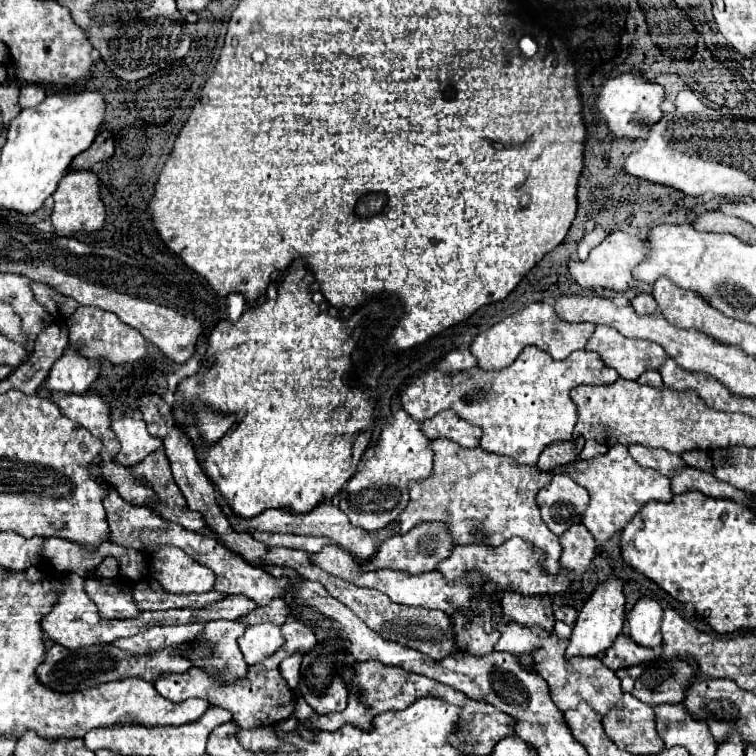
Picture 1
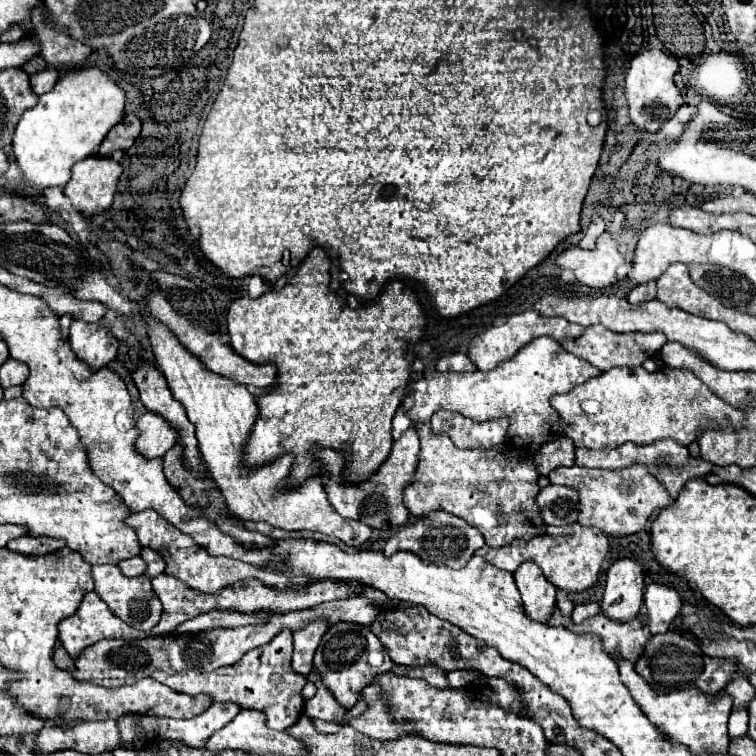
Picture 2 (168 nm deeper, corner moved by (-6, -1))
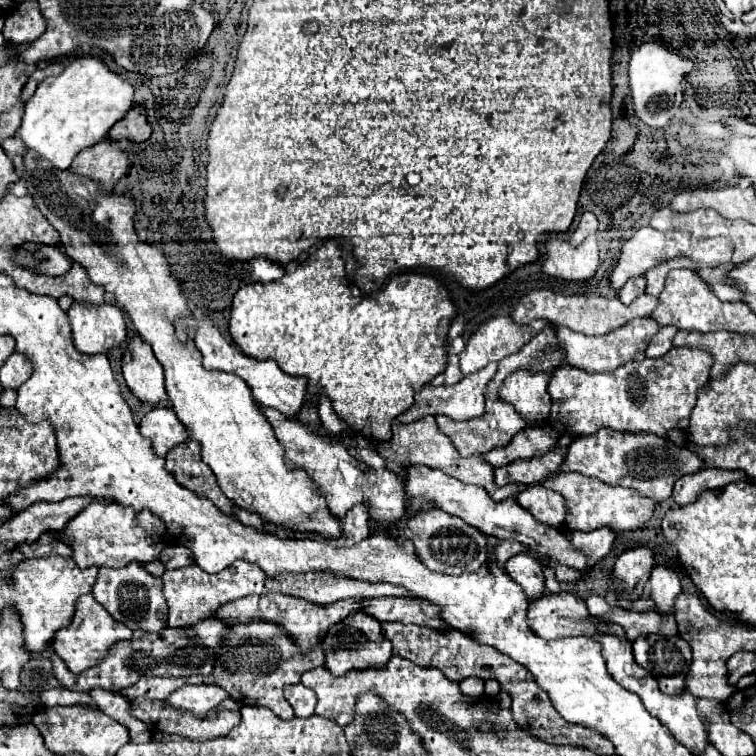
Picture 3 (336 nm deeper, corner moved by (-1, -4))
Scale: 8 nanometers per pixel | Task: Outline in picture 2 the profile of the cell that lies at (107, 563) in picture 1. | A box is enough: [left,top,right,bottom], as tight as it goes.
[118,556,146,576]

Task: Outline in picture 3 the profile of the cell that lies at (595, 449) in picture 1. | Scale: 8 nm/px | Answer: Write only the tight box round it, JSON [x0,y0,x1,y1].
[559,429,705,501]

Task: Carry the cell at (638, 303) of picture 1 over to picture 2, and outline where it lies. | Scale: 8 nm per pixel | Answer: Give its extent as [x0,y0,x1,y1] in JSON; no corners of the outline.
[628,282,656,304]

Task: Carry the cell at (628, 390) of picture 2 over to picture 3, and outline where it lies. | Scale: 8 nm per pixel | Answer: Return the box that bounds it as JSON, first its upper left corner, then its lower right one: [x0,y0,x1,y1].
[549,349,713,437]

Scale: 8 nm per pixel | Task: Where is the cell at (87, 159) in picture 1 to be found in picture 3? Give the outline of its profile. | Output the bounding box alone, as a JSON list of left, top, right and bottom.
[107,105,151,143]

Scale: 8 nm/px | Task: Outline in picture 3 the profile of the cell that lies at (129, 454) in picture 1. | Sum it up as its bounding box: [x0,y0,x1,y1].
[139,407,187,457]

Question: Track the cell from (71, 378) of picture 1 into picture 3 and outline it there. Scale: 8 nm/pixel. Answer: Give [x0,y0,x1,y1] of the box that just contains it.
[67,303,127,353]

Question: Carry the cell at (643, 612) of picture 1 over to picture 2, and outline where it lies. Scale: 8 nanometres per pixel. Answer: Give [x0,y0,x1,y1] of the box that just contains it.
[644,582,682,634]

